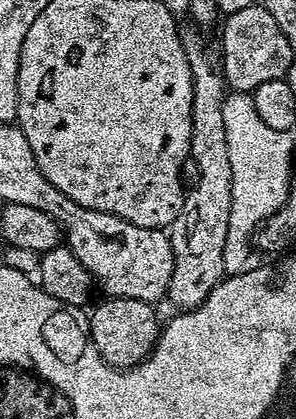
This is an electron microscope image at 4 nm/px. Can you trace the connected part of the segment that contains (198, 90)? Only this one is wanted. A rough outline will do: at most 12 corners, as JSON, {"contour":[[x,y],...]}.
{"contour":[[194,28],[189,161],[168,227],[168,302],[193,308],[224,277],[232,164],[219,55]]}

